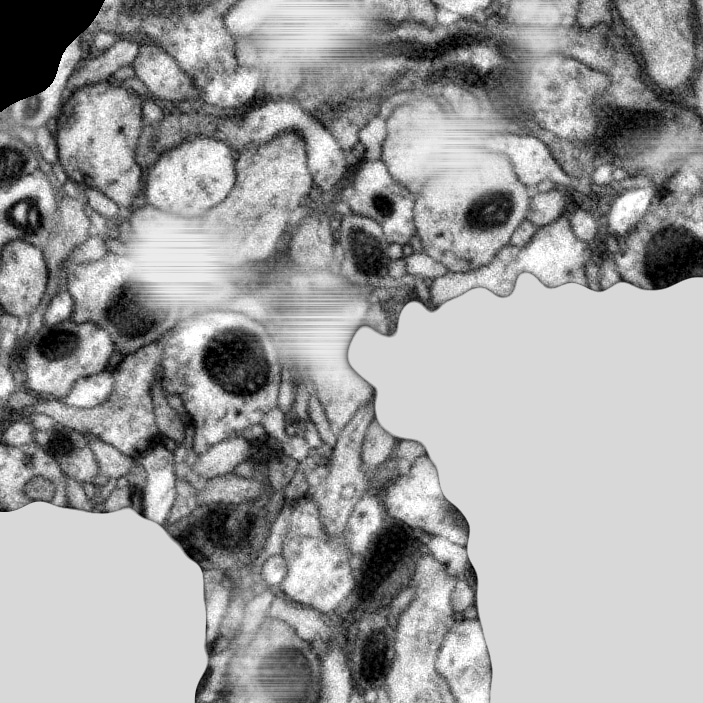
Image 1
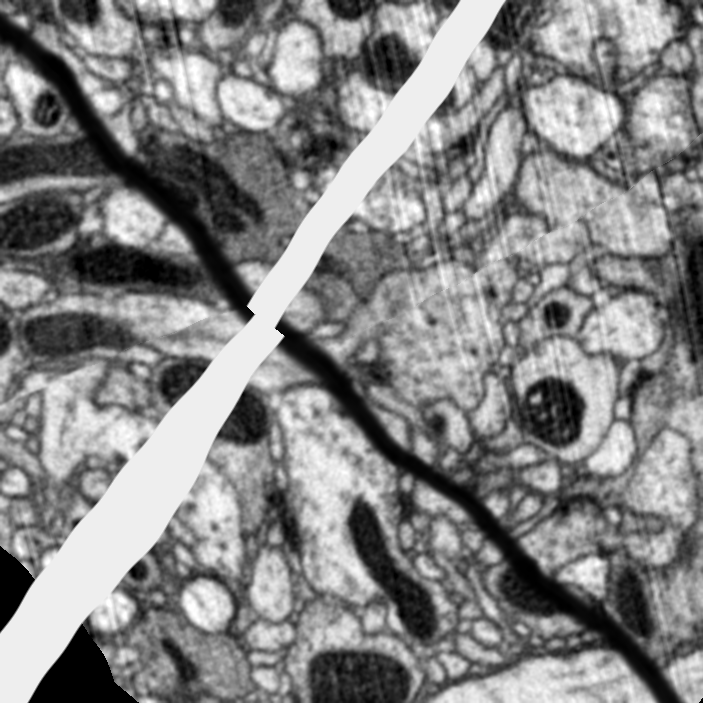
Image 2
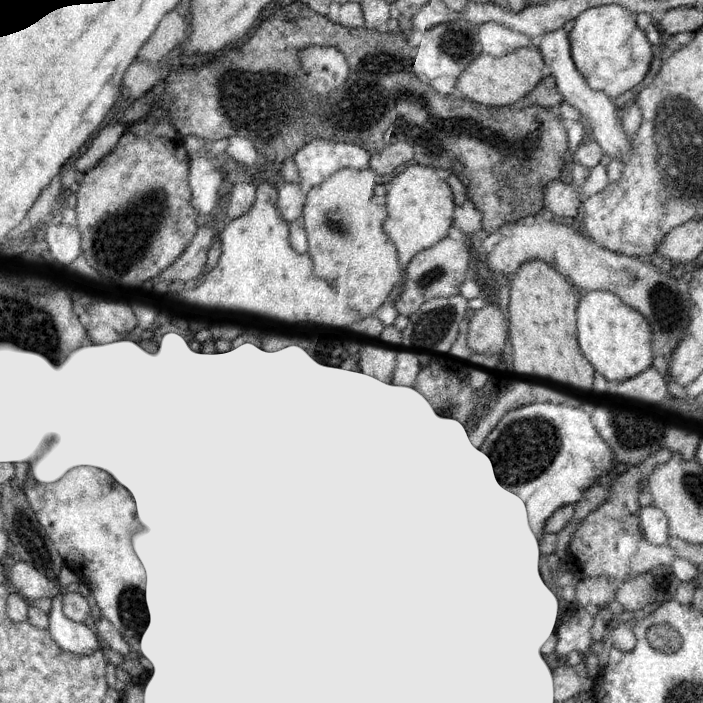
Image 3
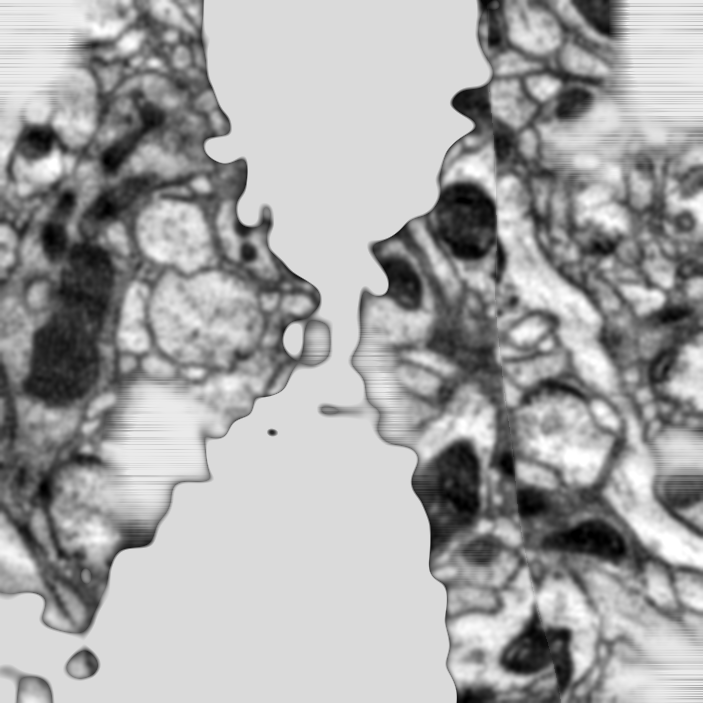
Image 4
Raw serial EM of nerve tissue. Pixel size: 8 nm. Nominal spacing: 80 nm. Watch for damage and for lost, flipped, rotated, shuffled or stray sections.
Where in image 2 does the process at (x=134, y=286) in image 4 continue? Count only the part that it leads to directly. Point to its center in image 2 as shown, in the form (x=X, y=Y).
(x=616, y=453)

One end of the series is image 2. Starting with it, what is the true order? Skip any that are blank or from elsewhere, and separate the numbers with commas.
2, 1, 3, 4

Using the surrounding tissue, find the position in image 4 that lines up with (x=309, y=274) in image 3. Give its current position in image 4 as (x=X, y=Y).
(x=226, y=373)

